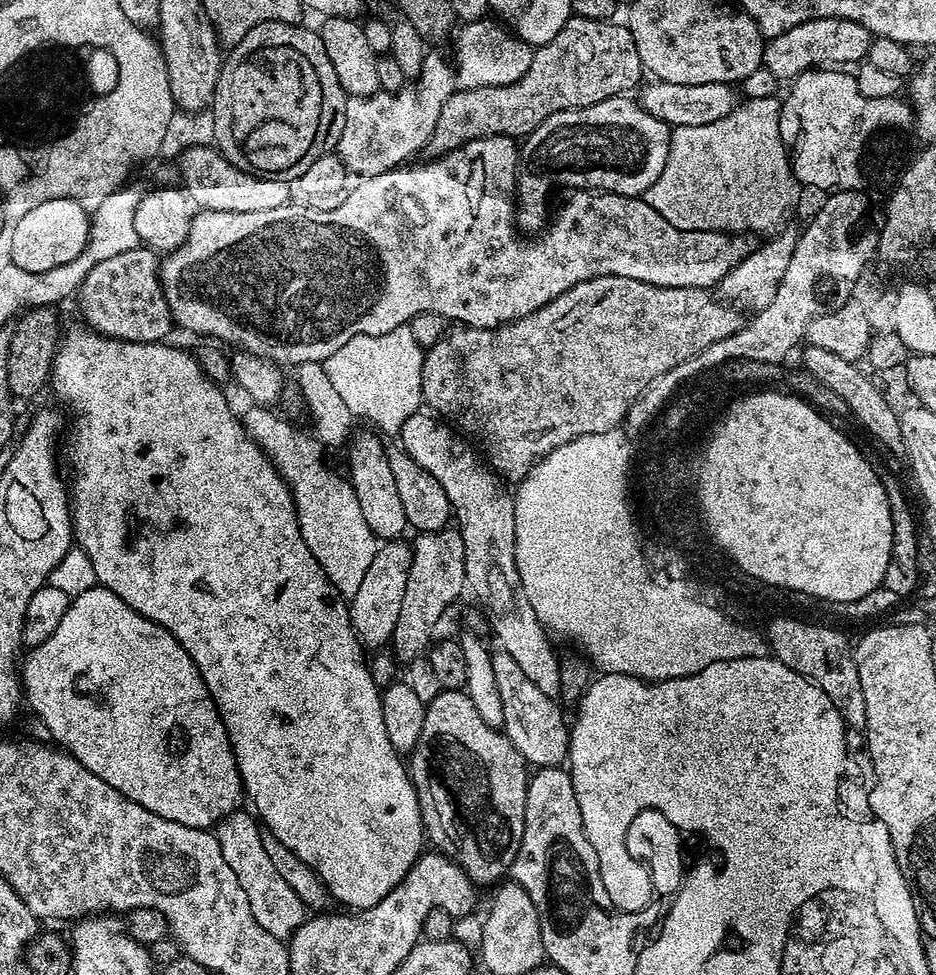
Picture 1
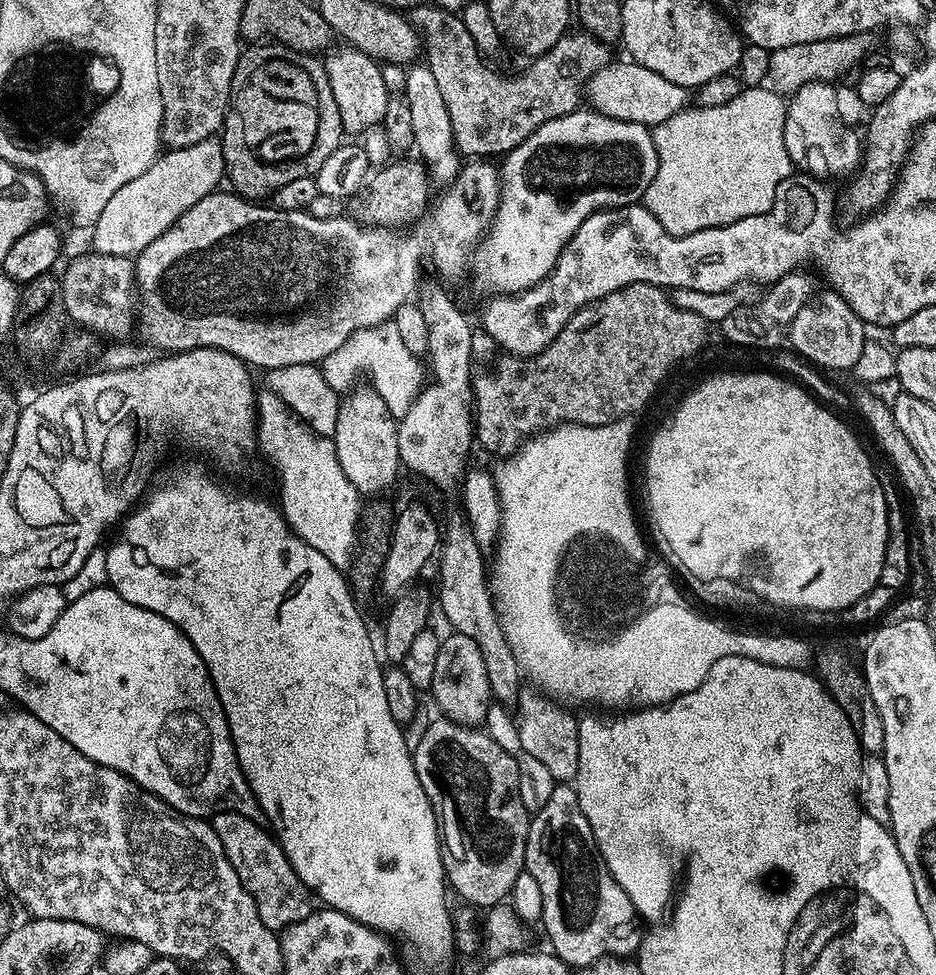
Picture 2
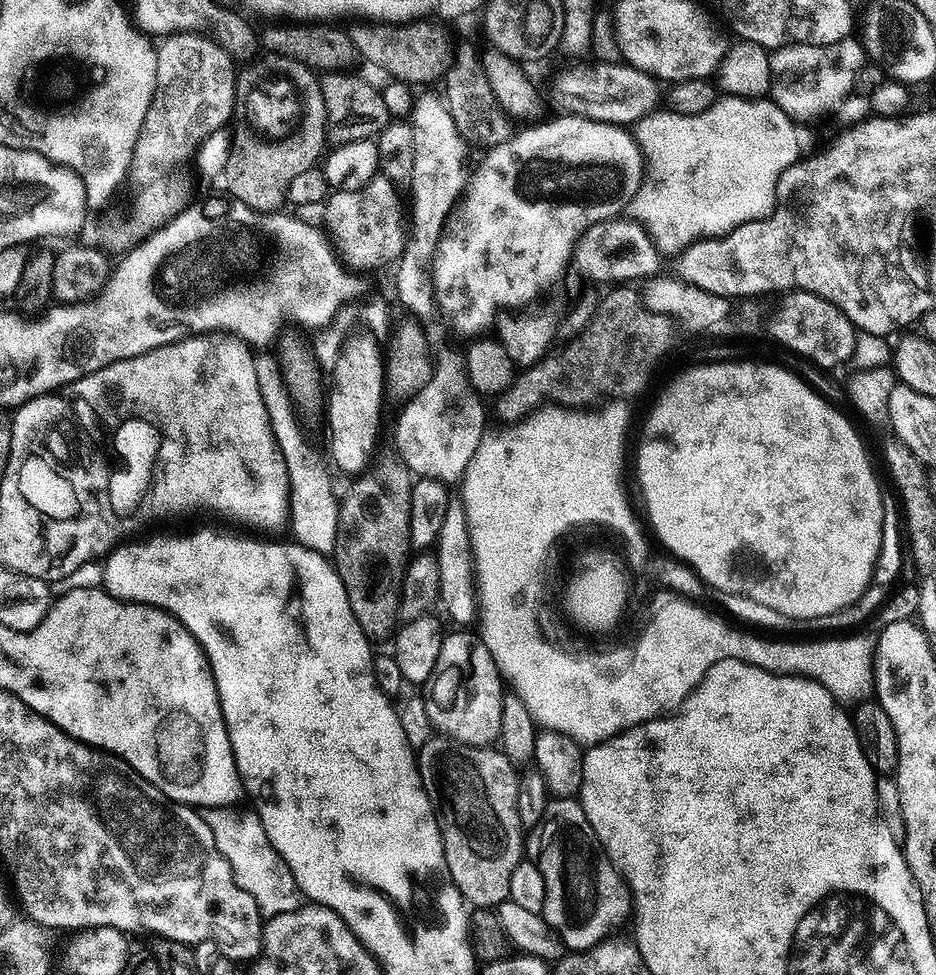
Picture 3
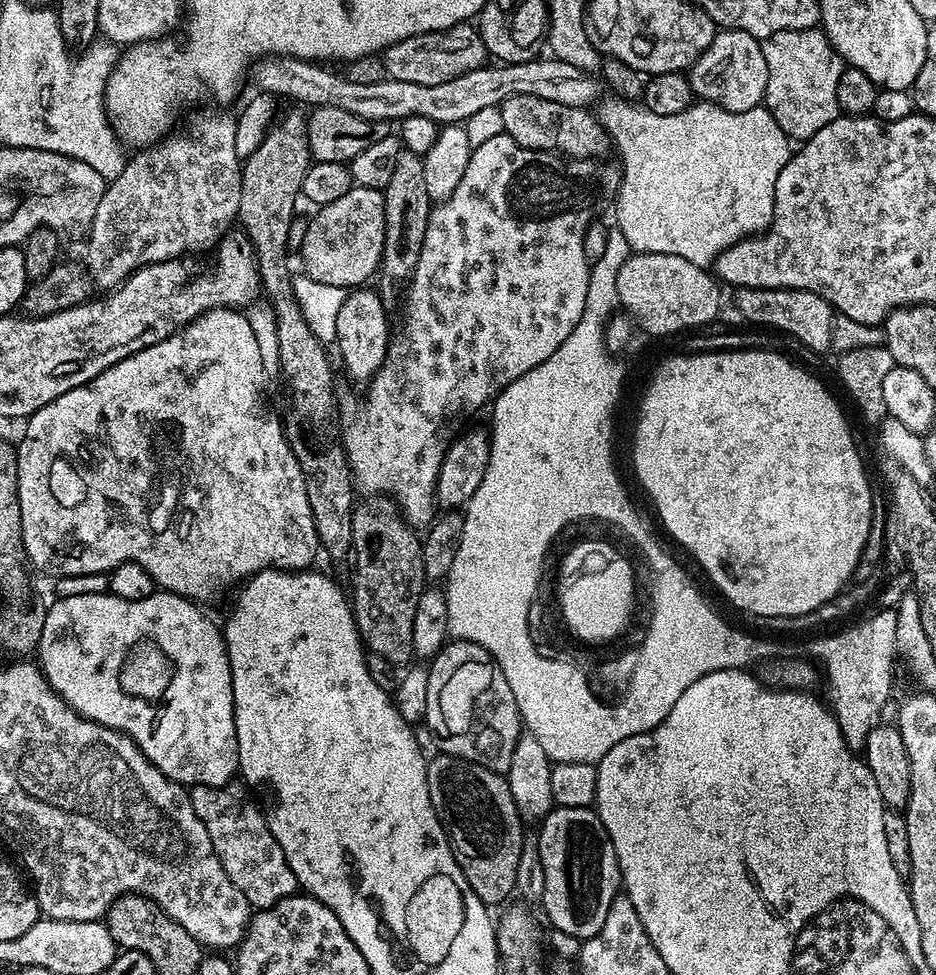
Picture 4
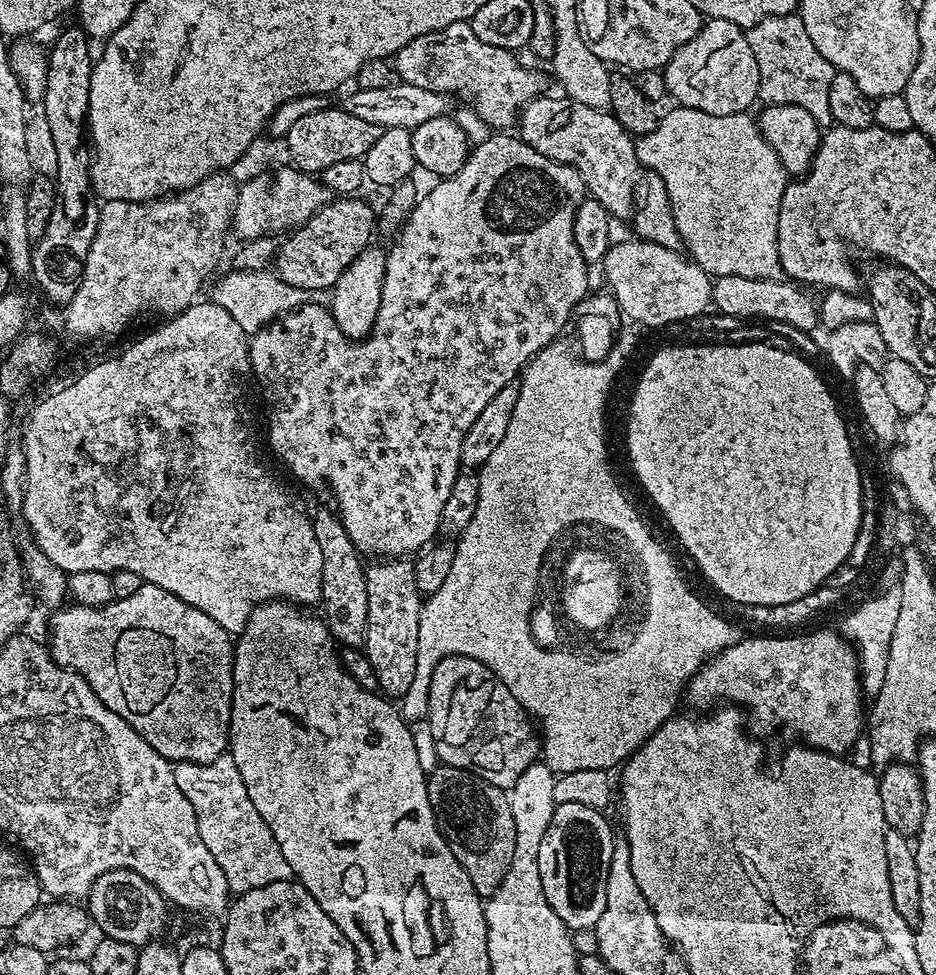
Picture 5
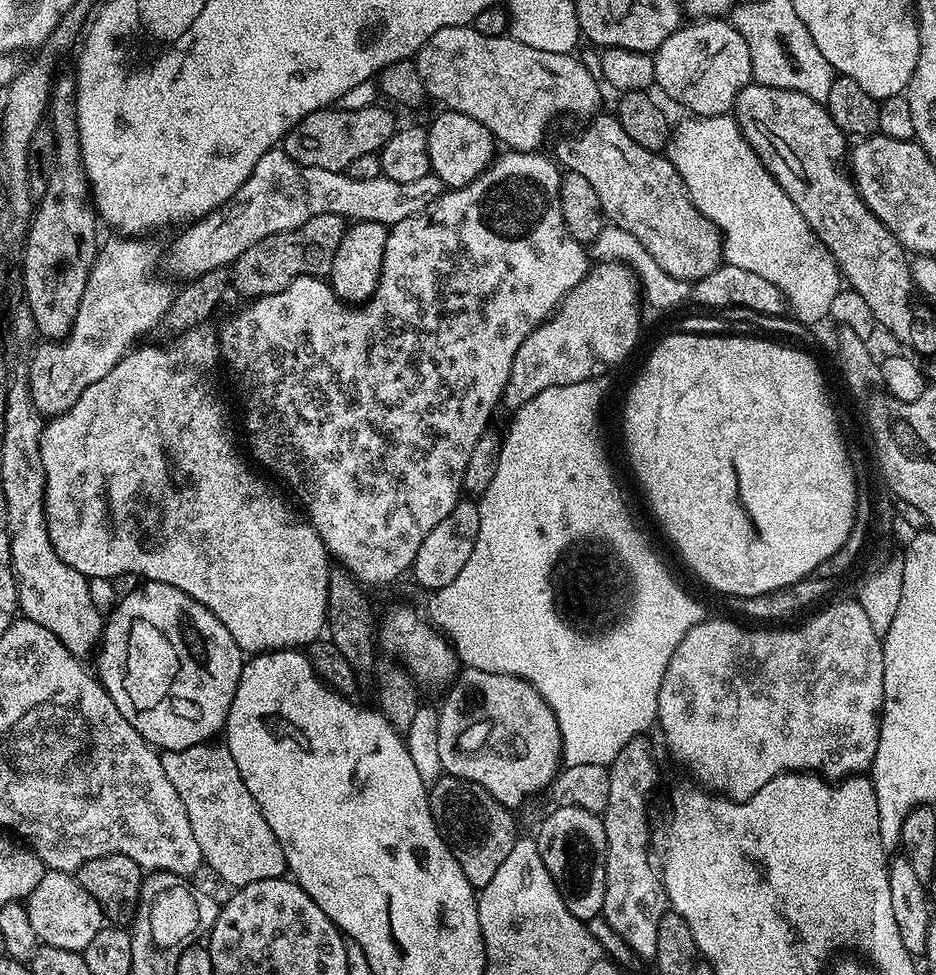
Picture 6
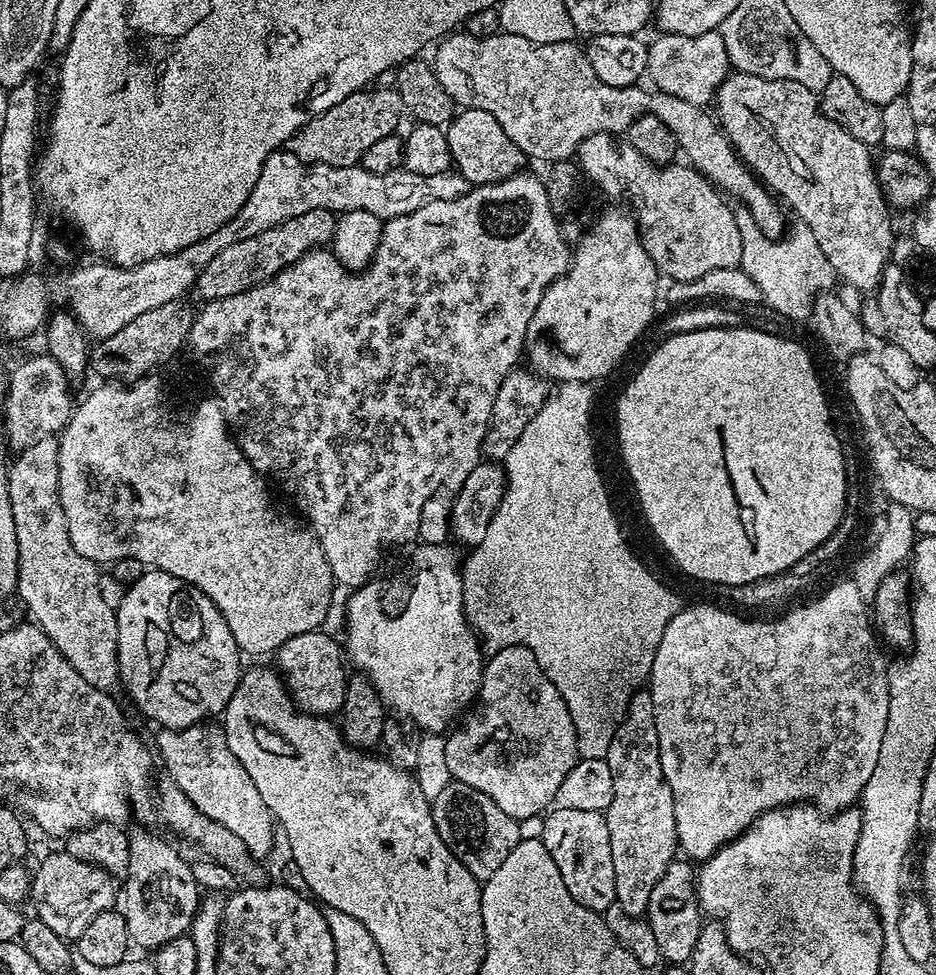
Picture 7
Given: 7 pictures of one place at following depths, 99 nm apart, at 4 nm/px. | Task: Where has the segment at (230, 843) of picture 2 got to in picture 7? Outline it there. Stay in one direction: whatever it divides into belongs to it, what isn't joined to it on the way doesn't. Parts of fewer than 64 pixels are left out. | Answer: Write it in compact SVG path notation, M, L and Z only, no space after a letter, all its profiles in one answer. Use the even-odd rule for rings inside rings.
M201 722L189 728L157 731L156 744L168 771L165 772L167 779L173 780L178 790L182 790L206 818L214 818L214 822L242 838L252 856L268 856L272 852L272 839L278 836L270 810L266 802L262 802L258 790L254 790L254 782L250 782L250 774L246 774L242 762L234 758L234 750L230 750L226 742L223 727L216 725L215 728L212 724L215 723Z

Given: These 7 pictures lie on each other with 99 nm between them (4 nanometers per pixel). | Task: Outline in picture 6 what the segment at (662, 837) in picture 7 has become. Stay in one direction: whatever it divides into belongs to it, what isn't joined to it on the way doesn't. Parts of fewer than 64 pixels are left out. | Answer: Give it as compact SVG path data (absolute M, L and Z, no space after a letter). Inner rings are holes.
M636 736L622 750L618 758L607 765L610 774L610 802L602 814L606 830L606 898L602 917L624 939L637 957L655 957L658 950L658 922L664 917L668 896L664 893L663 879L648 857L648 799L656 788L660 772L656 769L656 756L644 736Z

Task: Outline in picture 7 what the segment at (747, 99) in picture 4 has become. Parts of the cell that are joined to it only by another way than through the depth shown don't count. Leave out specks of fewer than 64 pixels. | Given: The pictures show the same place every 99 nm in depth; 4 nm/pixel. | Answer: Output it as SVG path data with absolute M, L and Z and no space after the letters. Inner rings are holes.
M719 31L698 36L661 33L657 37L648 44L646 68L647 77L655 83L655 89L682 98L692 105L709 105L731 69Z

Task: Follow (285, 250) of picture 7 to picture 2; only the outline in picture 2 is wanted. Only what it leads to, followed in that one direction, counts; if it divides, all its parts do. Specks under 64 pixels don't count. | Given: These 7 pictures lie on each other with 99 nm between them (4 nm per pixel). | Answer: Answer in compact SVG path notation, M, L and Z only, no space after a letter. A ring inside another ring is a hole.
M408 158L397 159L400 160L397 164L388 162L383 166L377 167L367 177L363 187L357 191L355 196L351 197L351 215L359 220L360 223L400 230L419 220L424 215L426 205L430 200L430 195L428 196L430 173L424 167L423 160L419 158L413 158L413 160L404 159Z

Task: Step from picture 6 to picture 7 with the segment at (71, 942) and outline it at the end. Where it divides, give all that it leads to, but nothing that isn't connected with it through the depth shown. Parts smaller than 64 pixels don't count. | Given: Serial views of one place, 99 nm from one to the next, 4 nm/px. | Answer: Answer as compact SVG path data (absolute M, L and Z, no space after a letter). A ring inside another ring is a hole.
M66 850L52 852L40 865L30 880L30 901L36 907L35 919L46 922L54 934L66 942L75 942L98 918L98 914L113 911L118 904L118 884L113 877L93 864L74 858Z

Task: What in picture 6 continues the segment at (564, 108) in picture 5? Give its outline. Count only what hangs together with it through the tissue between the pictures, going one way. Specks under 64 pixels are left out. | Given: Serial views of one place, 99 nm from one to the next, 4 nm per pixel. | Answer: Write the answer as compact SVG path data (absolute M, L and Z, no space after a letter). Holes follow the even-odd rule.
M615 115L599 116L585 123L589 124L584 132L564 136L557 142L557 165L586 178L598 194L603 215L634 234L666 274L689 282L706 278L722 263L724 245L720 231L692 205L678 170L667 155L638 146Z

